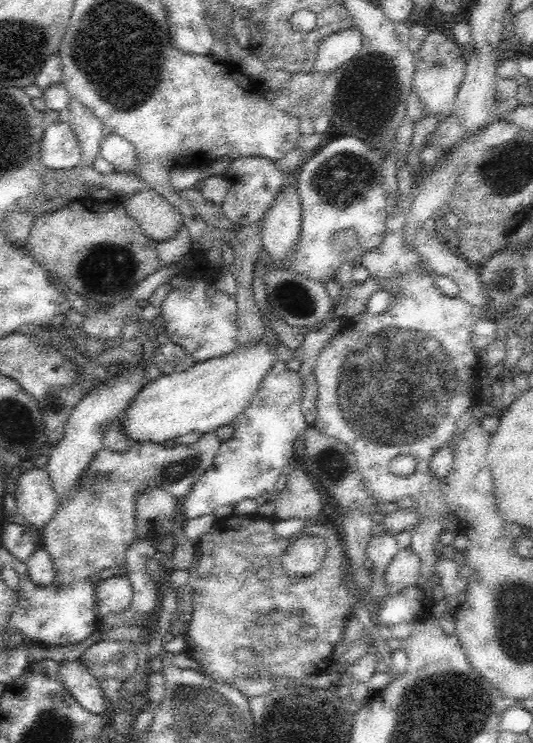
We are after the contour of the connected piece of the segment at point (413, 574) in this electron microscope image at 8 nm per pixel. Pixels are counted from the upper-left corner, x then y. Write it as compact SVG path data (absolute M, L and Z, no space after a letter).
M412 548L399 550L385 570L386 581L383 588L397 588L401 591L408 586L414 586L417 584L419 572L420 559L412 551Z

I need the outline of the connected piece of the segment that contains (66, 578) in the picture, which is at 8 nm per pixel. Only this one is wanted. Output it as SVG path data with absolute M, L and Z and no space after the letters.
M210 431L202 434L190 446L177 442L166 447L152 442L135 442L124 452L114 452L103 446L88 464L89 468L86 468L82 476L78 493L69 502L60 506L48 524L43 526L42 546L54 563L53 585L58 588L68 588L70 584L89 580L92 574L98 574L105 568L119 566L124 569L125 554L130 544L137 539L135 522L138 492L150 486L158 487L172 494L177 501L182 500L190 493L200 476L206 472L206 468L214 462L221 444L222 440L216 435L216 431Z

